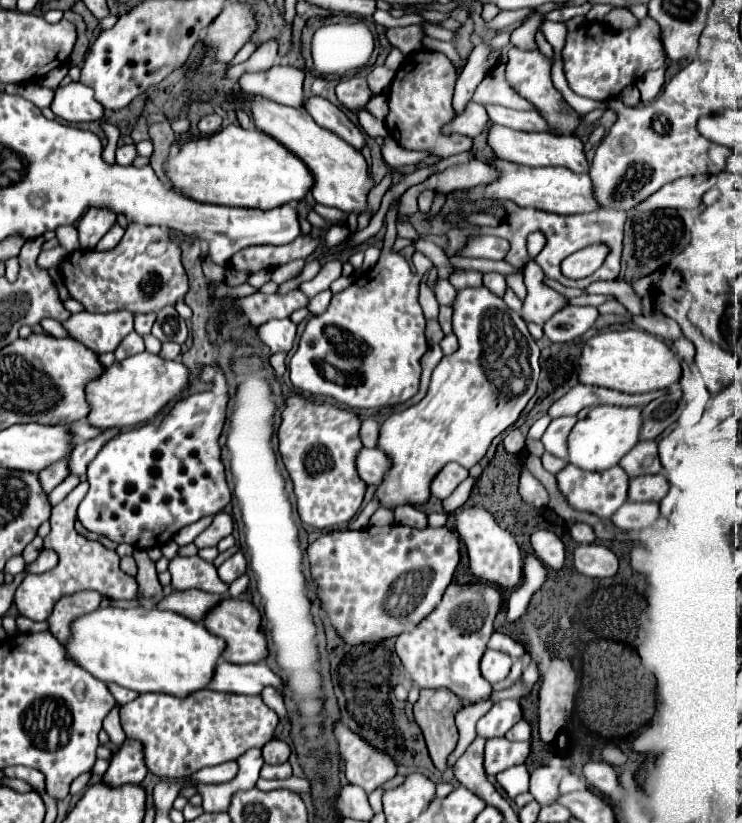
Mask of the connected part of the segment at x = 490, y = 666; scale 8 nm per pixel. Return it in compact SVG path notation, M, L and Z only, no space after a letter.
M487 650L481 658L481 674L489 684L495 684L495 682L501 682L507 678L511 664L513 664L511 656L507 656L503 652Z

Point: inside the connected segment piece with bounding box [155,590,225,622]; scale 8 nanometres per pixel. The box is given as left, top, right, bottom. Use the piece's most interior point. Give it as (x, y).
(191, 603)

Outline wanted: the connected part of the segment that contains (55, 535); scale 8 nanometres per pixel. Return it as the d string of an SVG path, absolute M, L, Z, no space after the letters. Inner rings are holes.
M83 480L75 490L65 496L63 502L53 506L51 532L43 538L43 548L53 550L59 556L59 564L45 574L25 574L15 592L15 606L21 616L43 622L51 614L51 608L55 606L55 600L59 600L59 596L79 590L97 590L105 598L113 600L131 600L137 596L137 582L119 568L119 556L115 554L115 550L107 550L101 542L87 540L85 536L77 534L73 526L77 520L77 506L85 498L87 488L87 482Z

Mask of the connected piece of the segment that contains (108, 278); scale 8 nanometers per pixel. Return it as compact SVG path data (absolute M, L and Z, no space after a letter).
M129 224L123 240L111 252L77 250L61 264L65 286L89 312L129 310L133 314L159 312L187 294L187 274L181 266L181 250L157 226Z

